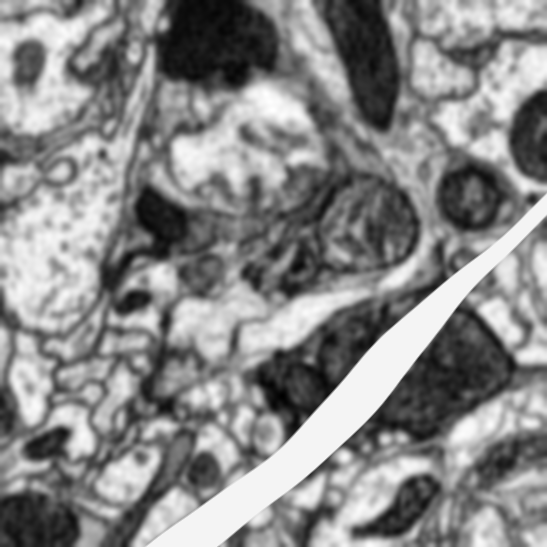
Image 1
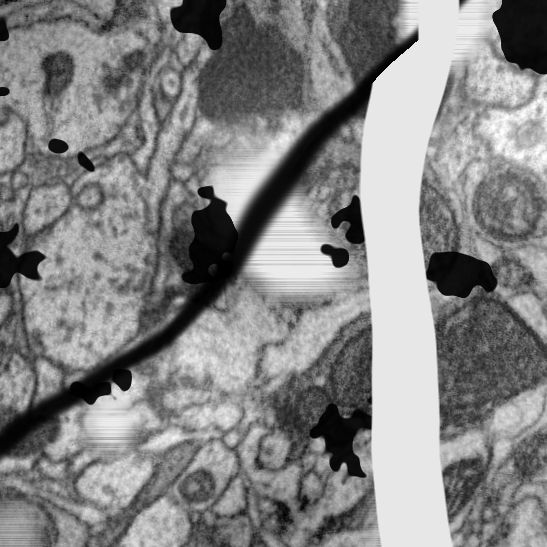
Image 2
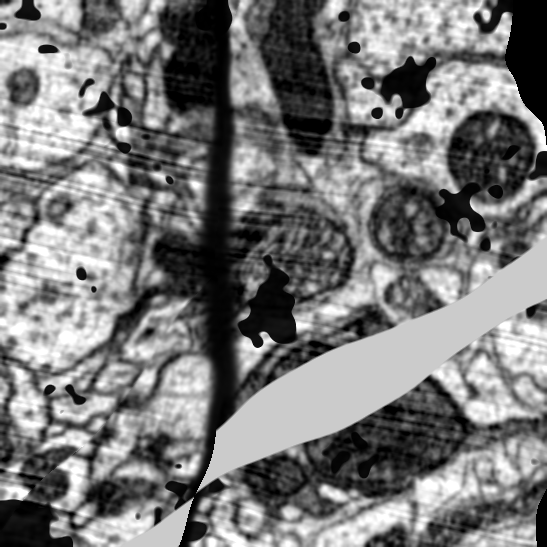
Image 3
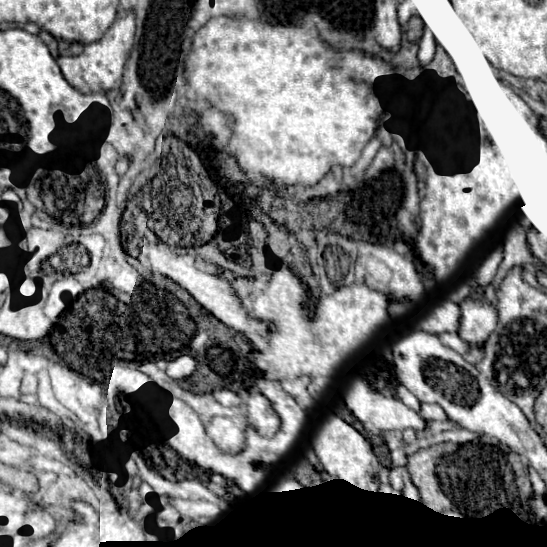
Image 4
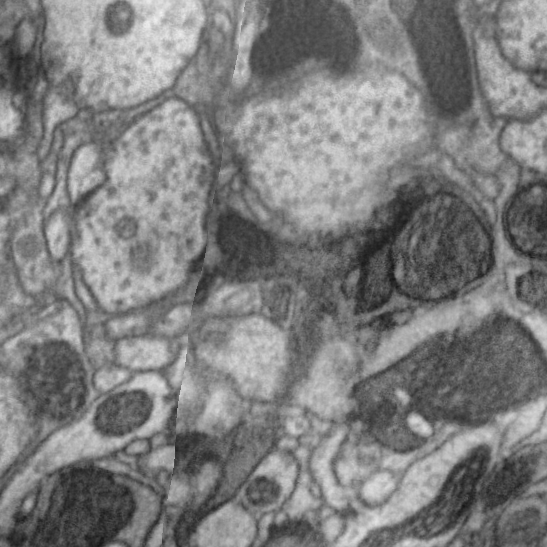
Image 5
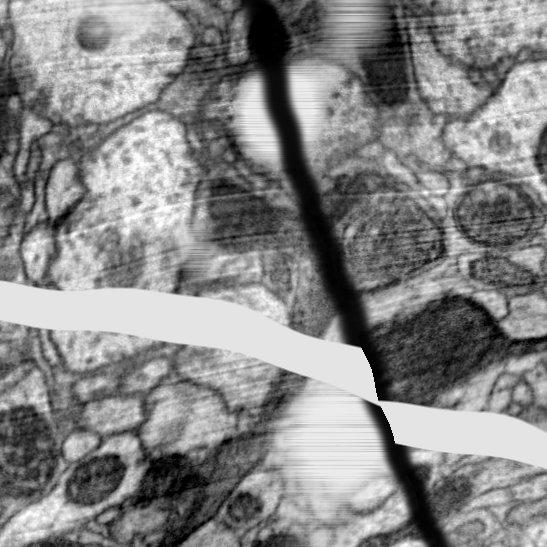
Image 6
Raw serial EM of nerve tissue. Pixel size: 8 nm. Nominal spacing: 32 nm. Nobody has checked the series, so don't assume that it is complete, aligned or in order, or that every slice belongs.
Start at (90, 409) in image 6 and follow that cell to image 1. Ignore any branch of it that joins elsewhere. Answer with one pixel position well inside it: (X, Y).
(74, 377)

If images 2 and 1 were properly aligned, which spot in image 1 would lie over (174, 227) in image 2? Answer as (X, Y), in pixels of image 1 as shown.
(141, 189)

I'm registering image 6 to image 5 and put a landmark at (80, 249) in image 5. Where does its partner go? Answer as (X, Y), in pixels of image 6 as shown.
(58, 269)

